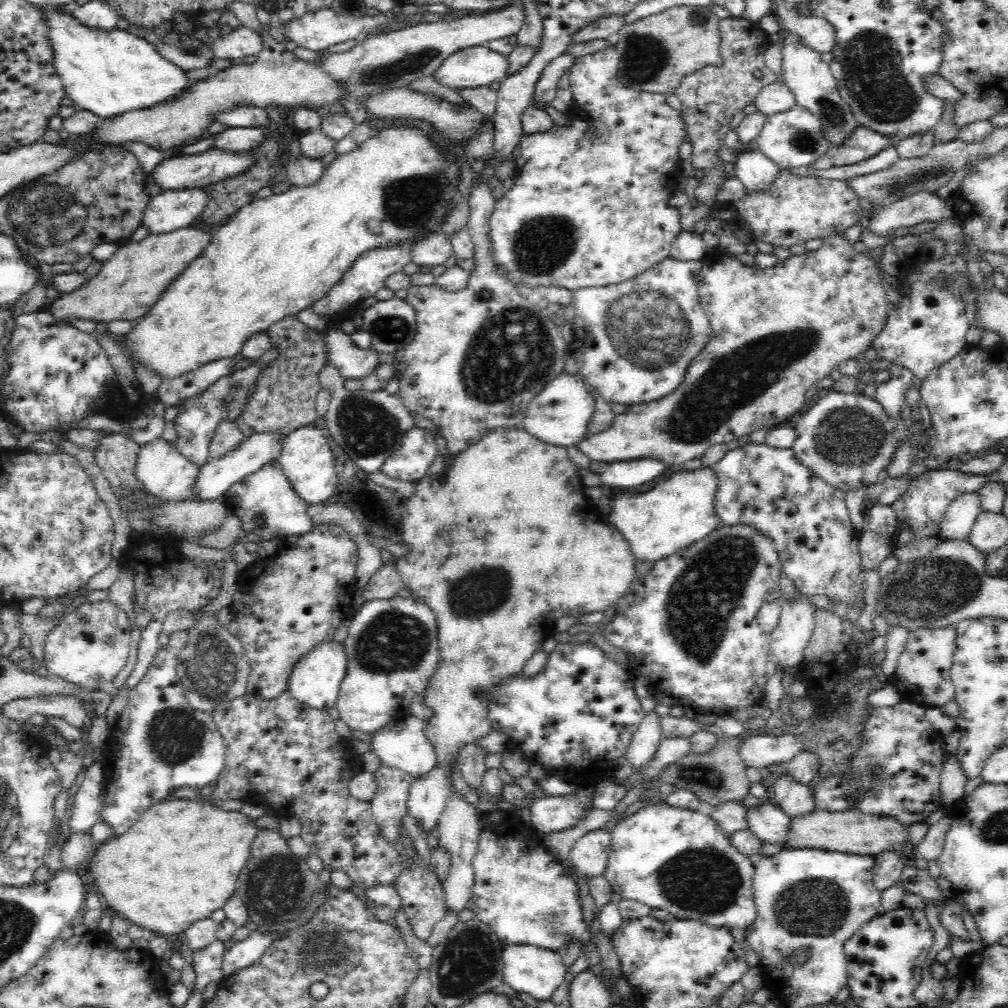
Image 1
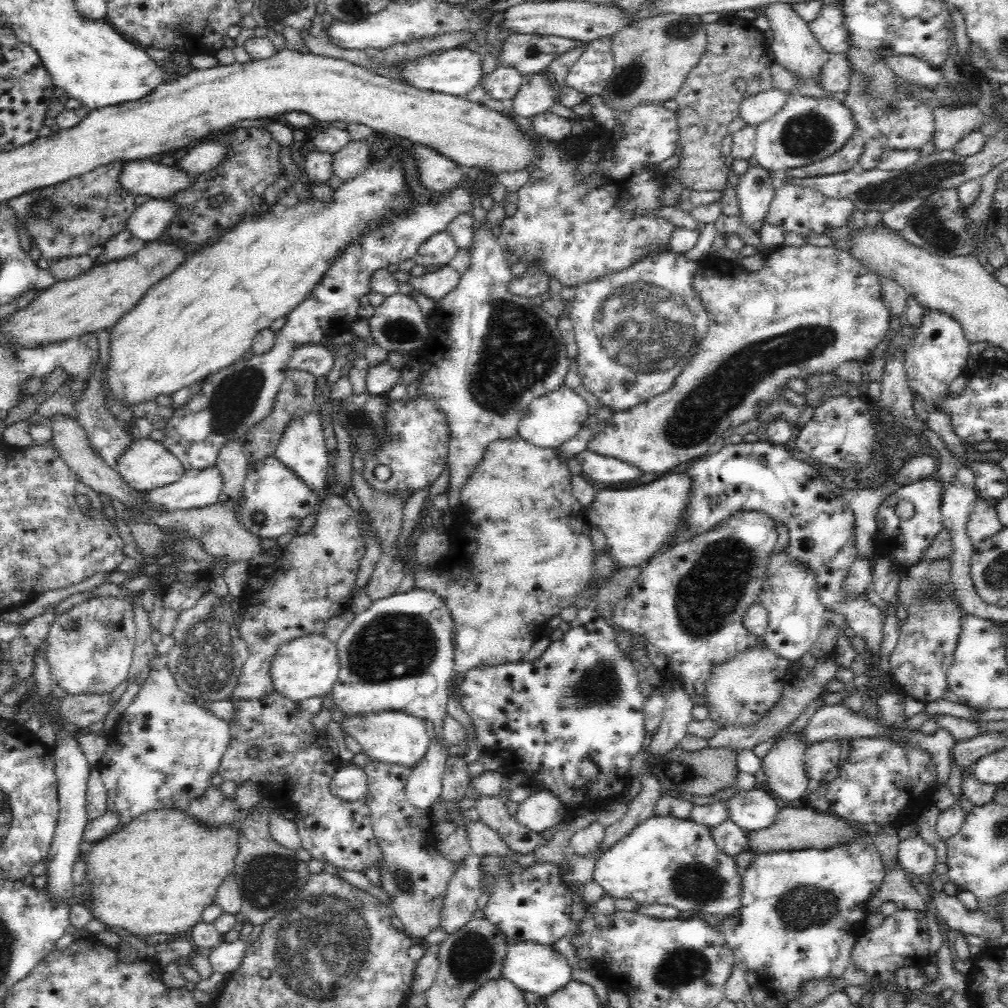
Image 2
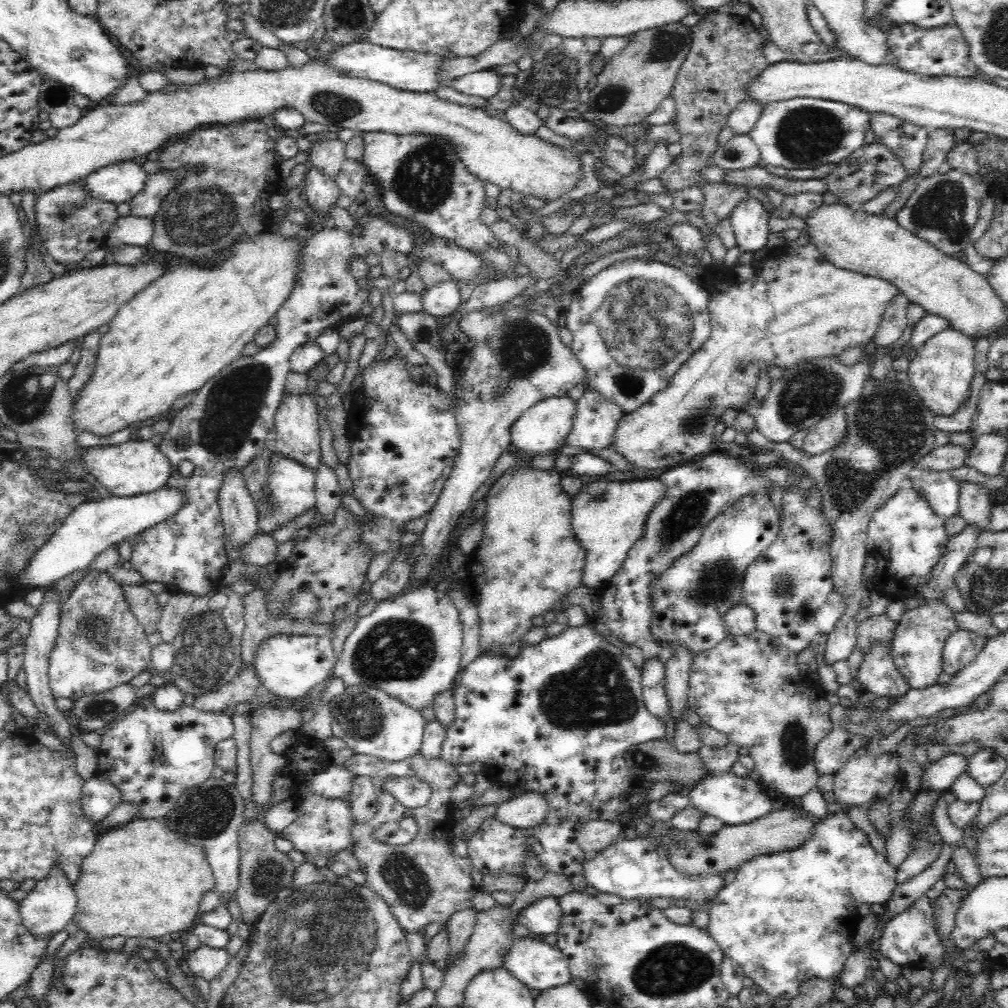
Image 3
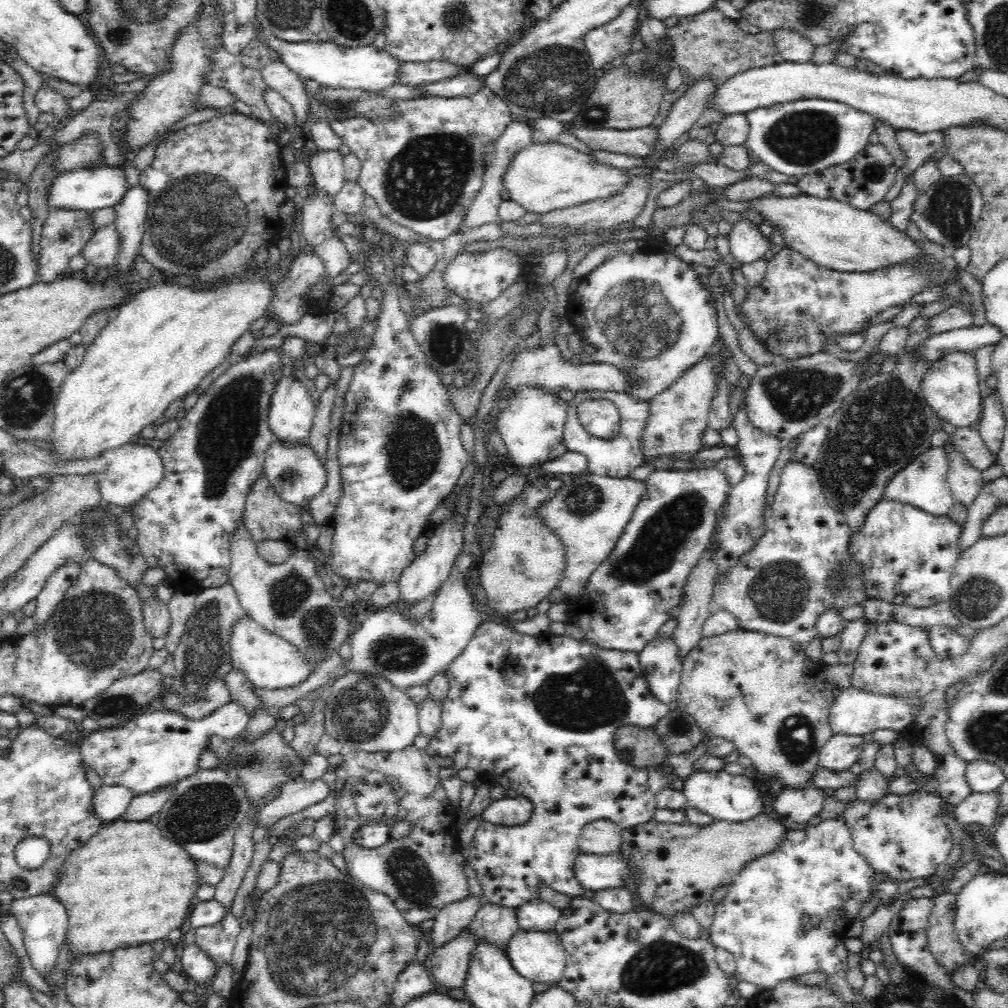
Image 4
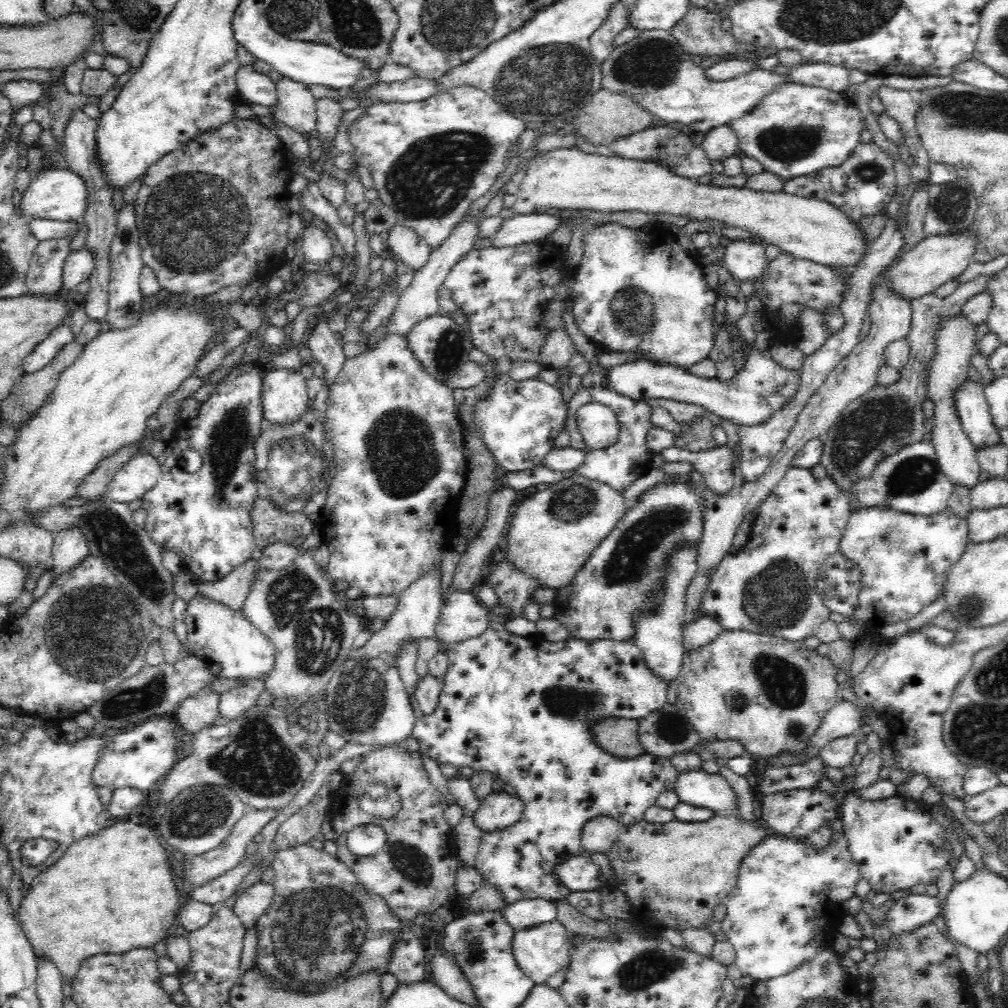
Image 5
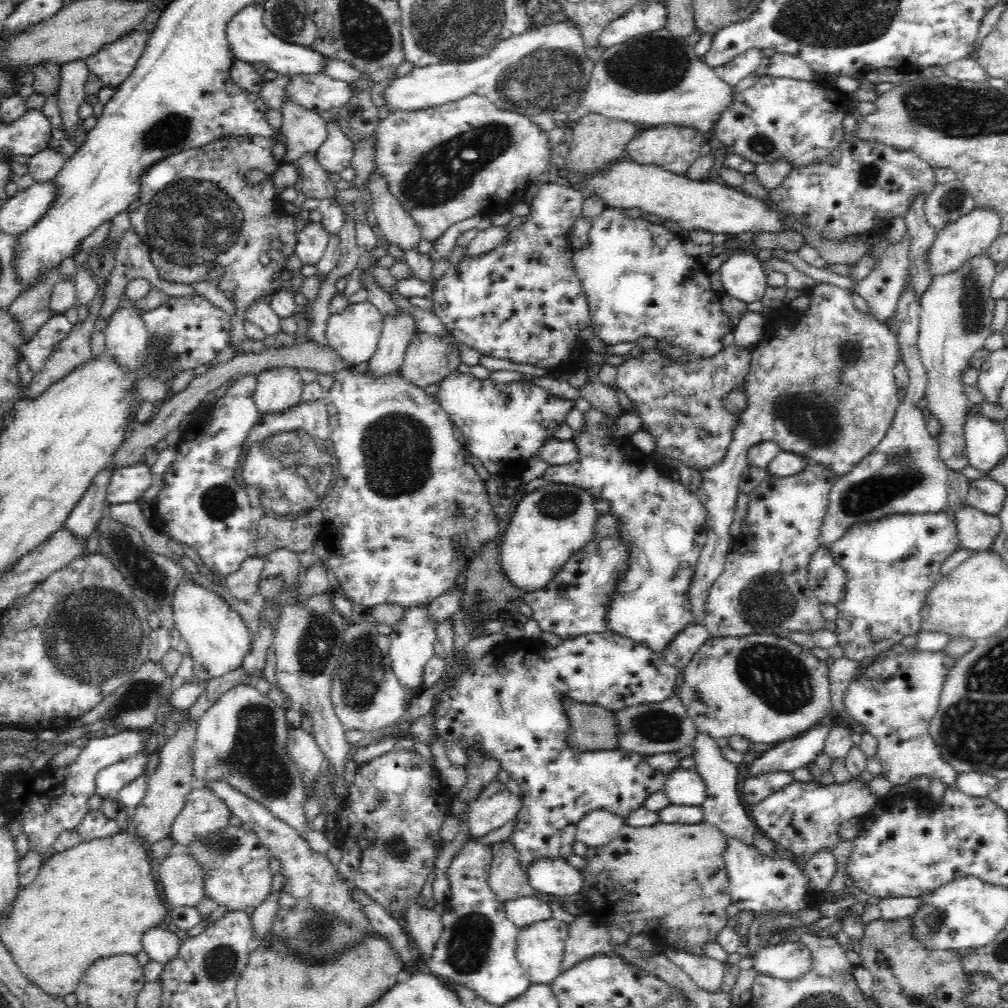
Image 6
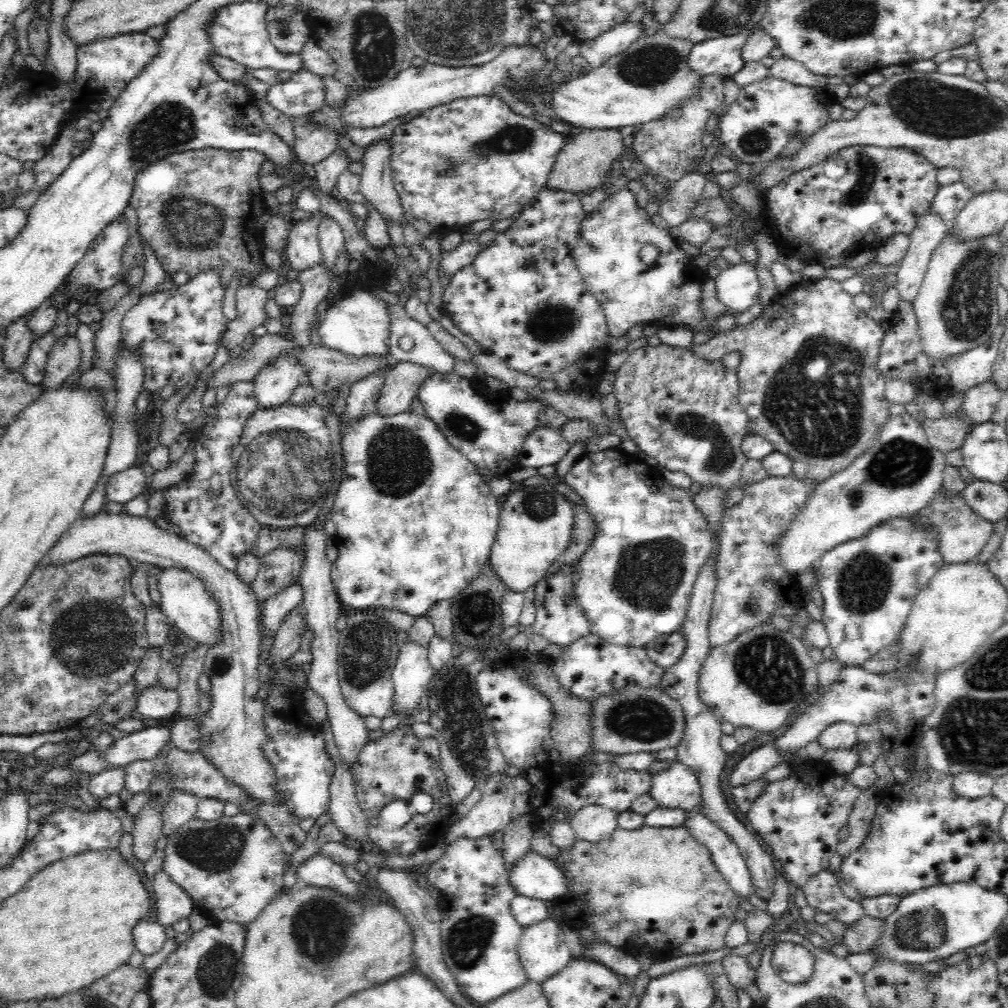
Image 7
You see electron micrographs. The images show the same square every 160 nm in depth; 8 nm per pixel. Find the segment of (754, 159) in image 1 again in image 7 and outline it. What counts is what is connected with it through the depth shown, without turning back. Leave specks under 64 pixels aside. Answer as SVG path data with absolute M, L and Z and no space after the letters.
M754 264L729 265L715 277L716 299L724 305L724 313L736 316L758 304L759 282Z

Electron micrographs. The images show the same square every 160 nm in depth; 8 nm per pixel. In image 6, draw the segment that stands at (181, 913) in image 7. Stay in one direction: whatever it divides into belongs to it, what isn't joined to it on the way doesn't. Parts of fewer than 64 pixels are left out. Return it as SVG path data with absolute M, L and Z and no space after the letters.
M167 856L158 862L158 880L171 909L194 908L204 900L202 868L194 856Z

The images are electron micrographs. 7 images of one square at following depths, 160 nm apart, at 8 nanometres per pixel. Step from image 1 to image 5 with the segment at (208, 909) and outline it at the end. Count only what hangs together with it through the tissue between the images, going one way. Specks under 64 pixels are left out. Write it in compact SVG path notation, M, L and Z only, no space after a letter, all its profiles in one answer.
M126 821L125 823L114 822L112 828L109 826L104 827L92 836L81 838L71 844L62 858L59 858L54 864L50 865L50 868L46 868L44 872L36 876L34 882L26 890L26 895L23 894L16 914L26 939L30 943L30 947L32 947L32 951L34 951L36 962L50 961L54 963L58 971L60 971L62 980L71 984L81 967L82 961L88 957L98 953L125 953L130 949L153 948L164 936L173 931L170 926L172 926L172 922L174 922L174 918L176 918L176 914L180 910L180 896L178 896L178 890L176 890L176 884L174 884L174 870L168 864L168 854L166 854L164 846L158 842L158 839L152 834L152 830L148 830L148 826L146 828L136 826L136 823L132 821Z

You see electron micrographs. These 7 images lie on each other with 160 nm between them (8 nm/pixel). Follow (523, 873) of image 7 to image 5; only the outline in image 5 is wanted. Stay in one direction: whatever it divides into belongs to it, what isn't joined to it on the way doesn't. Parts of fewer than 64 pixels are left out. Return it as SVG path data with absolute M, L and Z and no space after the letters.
M586 855L571 856L554 866L554 875L558 883L568 888L570 892L599 890L598 867Z

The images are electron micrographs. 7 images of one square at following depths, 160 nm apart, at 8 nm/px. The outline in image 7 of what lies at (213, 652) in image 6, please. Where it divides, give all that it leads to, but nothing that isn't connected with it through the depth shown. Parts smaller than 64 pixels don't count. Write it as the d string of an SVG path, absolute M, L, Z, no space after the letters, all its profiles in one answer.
M166 568L158 575L157 589L160 592L160 607L168 622L174 622L174 625L184 632L188 639L194 640L198 645L210 644L211 650L223 638L221 614L218 612L218 605L211 592L206 590L204 583L191 572L180 568Z

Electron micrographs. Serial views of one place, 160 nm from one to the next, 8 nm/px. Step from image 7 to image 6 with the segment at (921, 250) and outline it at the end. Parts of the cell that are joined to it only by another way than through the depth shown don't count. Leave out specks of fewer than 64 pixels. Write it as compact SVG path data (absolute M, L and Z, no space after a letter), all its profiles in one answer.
M910 270L905 279L904 291L898 296L896 310L894 310L898 324L899 348L903 354L903 363L909 374L909 383L906 388L904 400L898 404L890 429L886 431L884 438L846 474L838 476L828 492L828 504L826 512L822 516L820 524L820 536L818 536L818 547L829 547L834 544L854 523L860 521L875 521L882 517L892 515L928 515L937 511L946 510L948 496L948 474L949 468L940 458L939 444L936 438L930 436L923 415L923 409L918 408L918 400L925 396L927 385L927 374L922 359L916 347L916 336L918 336L918 312L920 296L912 287Z

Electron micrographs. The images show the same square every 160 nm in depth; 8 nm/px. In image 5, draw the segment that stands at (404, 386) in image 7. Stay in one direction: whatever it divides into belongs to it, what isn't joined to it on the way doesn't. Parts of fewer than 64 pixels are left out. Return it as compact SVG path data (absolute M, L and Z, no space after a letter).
M439 315L425 318L414 325L406 343L426 372L442 382L450 380L469 361L468 354L474 348L470 332L464 326Z

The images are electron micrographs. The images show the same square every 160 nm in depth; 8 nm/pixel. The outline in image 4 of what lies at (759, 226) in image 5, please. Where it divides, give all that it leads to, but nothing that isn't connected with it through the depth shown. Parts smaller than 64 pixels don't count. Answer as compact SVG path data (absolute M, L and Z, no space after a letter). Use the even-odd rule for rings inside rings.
M530 144L518 152L510 161L506 174L504 174L504 187L512 194L510 199L520 204L526 213L542 215L552 210L570 208L580 204L588 204L594 200L608 200L632 182L628 170L614 168L606 164L600 164L592 155L578 152L570 146L553 144ZM771 193L763 196L763 198L742 202L746 202L746 205L751 207L751 209L745 211L752 211L760 215L760 217L763 217L763 221L768 221L772 228L778 230L783 238L783 246L830 270L837 272L873 272L878 271L879 268L892 266L892 264L902 264L906 260L922 258L922 252L916 246L914 239L906 237L906 234L892 227L888 220L881 220L876 214L858 210L850 204L838 200L820 199L816 196L802 194L781 198L781 196Z

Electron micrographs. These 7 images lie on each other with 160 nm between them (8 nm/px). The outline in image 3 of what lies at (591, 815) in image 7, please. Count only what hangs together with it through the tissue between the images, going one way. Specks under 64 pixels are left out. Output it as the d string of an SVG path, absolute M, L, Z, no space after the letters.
M589 820L579 828L576 842L587 855L595 854L621 838L623 827L616 821Z

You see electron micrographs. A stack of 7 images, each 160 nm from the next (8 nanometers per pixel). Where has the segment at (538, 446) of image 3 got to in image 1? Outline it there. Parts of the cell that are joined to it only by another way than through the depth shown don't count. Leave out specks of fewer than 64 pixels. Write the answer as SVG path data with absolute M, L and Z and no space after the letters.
M566 371L550 381L526 407L523 421L524 430L538 440L559 447L577 445L586 435L589 421L594 412L594 399L587 390L586 382L580 374L570 376Z

